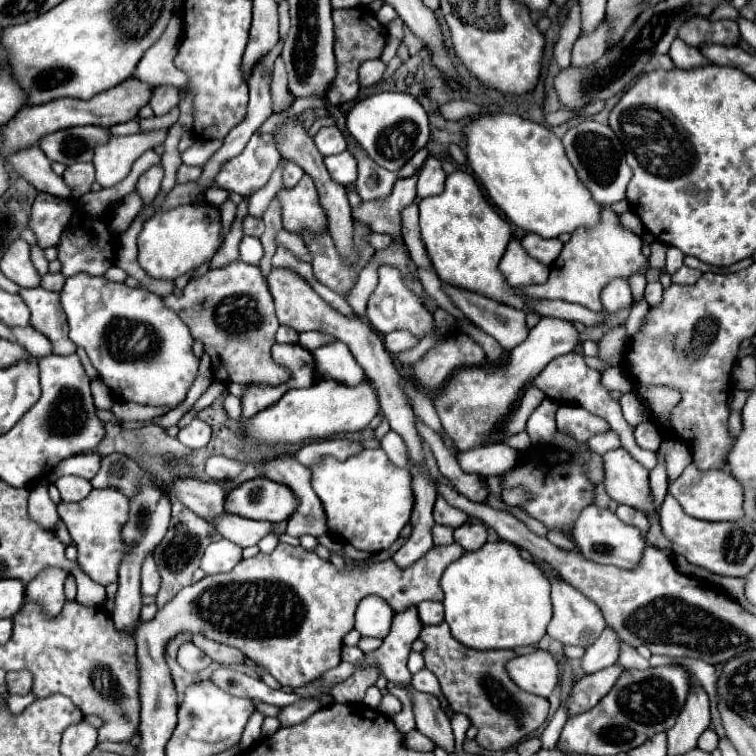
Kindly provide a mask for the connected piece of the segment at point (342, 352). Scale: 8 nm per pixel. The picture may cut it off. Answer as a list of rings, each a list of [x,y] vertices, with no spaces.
[[[340,340],[328,346],[320,346],[312,354],[316,360],[316,368],[324,380],[336,380],[346,386],[358,386],[366,380],[362,368],[354,360],[346,344],[342,344]]]

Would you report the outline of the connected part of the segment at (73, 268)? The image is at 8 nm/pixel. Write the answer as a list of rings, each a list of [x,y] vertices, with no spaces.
[[[80,208],[74,210],[72,222],[68,224],[58,242],[58,260],[62,262],[62,274],[66,278],[78,272],[86,272],[90,276],[102,276],[114,264],[114,236],[108,228],[108,222],[92,218]]]

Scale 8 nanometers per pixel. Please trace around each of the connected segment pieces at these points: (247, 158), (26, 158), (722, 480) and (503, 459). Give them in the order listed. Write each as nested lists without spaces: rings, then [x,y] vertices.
[[[256,132],[244,152],[224,164],[224,168],[216,176],[216,186],[238,192],[246,198],[268,184],[280,160],[282,156],[274,146],[272,136]]]
[[[30,146],[22,152],[8,154],[6,160],[10,162],[10,166],[14,170],[20,172],[20,176],[24,176],[30,184],[34,184],[36,190],[48,192],[48,194],[64,198],[64,200],[72,200],[70,188],[66,188],[64,178],[56,176],[52,172],[50,160],[46,160],[46,156],[42,156],[42,150],[38,146]]]
[[[692,462],[682,472],[682,476],[668,486],[668,492],[680,502],[684,512],[692,518],[710,520],[710,522],[726,522],[726,520],[744,518],[744,512],[742,512],[742,486],[738,484],[738,480],[734,480],[734,476],[730,476],[722,470],[700,472],[700,468],[694,468],[694,462]]]
[[[488,442],[468,452],[460,452],[456,458],[464,472],[474,472],[480,476],[502,476],[518,462],[518,450],[506,442]]]

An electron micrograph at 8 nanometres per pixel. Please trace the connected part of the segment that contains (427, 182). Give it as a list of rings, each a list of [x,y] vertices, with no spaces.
[[[430,156],[426,160],[426,168],[420,170],[420,178],[418,178],[418,186],[416,186],[418,198],[440,194],[444,190],[444,180],[446,180],[446,174],[442,170],[440,160]]]

